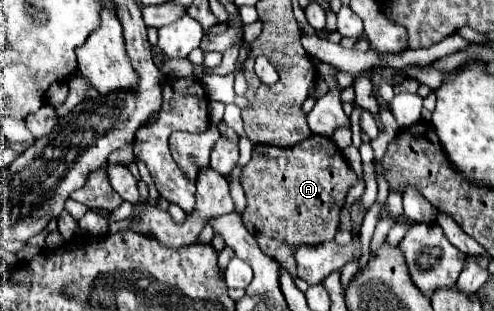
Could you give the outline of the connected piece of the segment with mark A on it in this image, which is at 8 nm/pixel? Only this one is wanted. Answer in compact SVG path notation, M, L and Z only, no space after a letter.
M310 135L302 143L294 147L274 147L274 145L254 145L250 163L242 169L240 183L246 191L246 209L242 213L242 221L246 229L254 235L260 249L276 259L292 277L296 277L296 259L294 253L302 245L318 245L332 241L338 231L338 217L346 201L348 189L358 183L356 171L348 165L342 151L330 137Z

